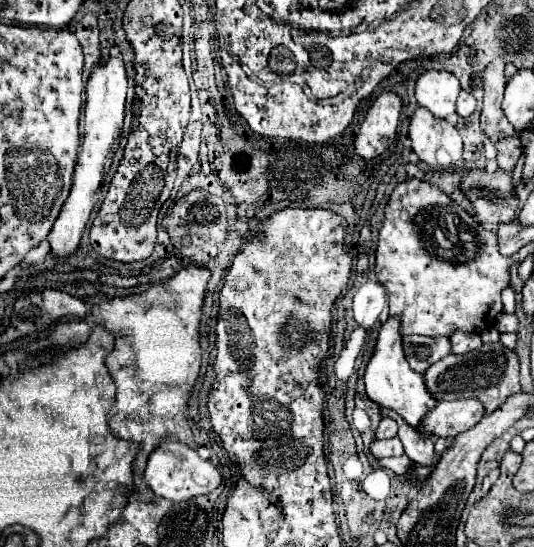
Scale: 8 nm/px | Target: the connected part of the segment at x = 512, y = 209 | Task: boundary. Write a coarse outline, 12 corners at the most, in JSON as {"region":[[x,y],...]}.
{"region":[[464,172],[460,188],[480,222],[514,222],[512,172]]}

